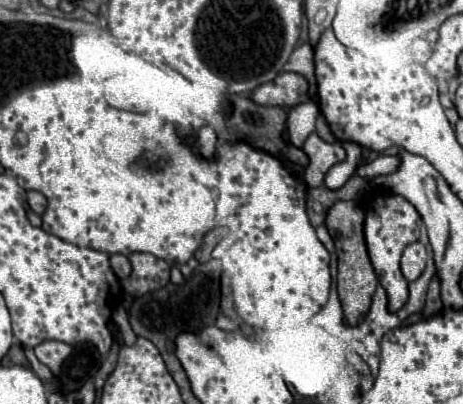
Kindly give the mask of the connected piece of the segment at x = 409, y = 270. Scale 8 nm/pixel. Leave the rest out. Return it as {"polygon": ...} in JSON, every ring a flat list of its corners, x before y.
{"polygon":[[411,243,405,247,401,257,401,271,407,281,415,281,421,277,427,263,427,251,421,243]]}

